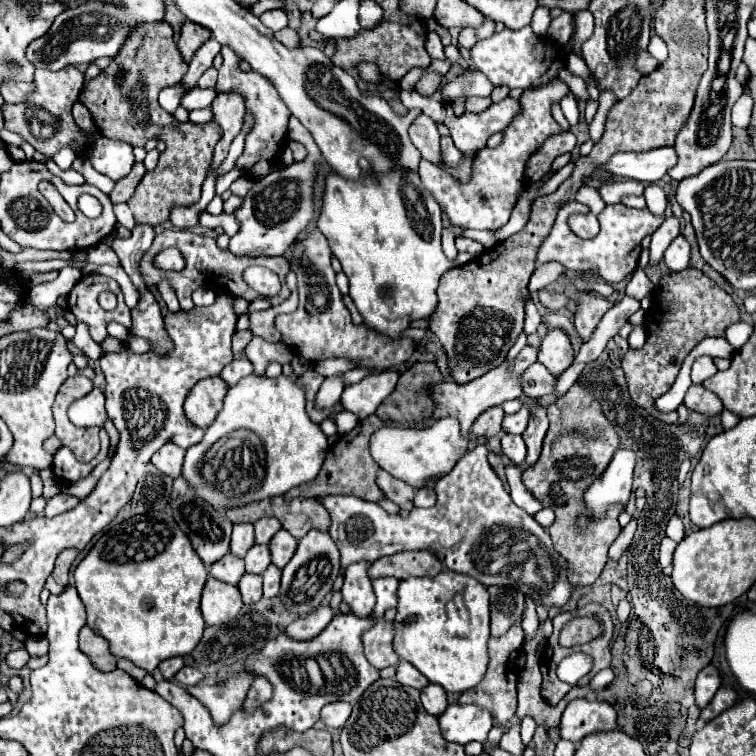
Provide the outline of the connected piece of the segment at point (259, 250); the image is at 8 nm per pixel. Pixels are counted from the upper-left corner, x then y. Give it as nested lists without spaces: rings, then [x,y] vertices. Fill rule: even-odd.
[[[290,117],[288,135],[292,141],[302,143],[308,151],[304,161],[292,163],[288,167],[282,167],[274,173],[268,173],[260,181],[254,183],[254,187],[244,197],[242,205],[234,209],[236,221],[240,221],[238,233],[230,239],[230,251],[234,255],[284,255],[290,245],[296,241],[302,229],[314,219],[314,181],[320,167],[320,149],[316,147],[312,135],[302,127],[302,123],[296,117]]]

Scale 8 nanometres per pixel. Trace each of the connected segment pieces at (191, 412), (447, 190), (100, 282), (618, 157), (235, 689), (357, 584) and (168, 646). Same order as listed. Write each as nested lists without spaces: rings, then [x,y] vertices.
[[[208,377],[198,381],[186,401],[184,401],[184,413],[186,417],[200,429],[208,429],[216,415],[222,409],[222,399],[228,391],[228,385],[220,377]]]
[[[552,83],[542,89],[528,89],[520,97],[520,117],[508,125],[504,133],[504,141],[496,147],[484,147],[476,151],[472,157],[472,177],[462,183],[452,177],[450,169],[460,165],[464,155],[456,149],[450,137],[442,137],[442,163],[430,163],[422,159],[420,163],[420,181],[428,193],[436,199],[436,203],[446,213],[448,221],[460,229],[500,229],[508,223],[510,213],[514,209],[518,193],[524,189],[526,181],[526,163],[538,151],[538,147],[554,133],[560,133],[560,125],[552,117],[552,103],[560,101],[568,93],[566,83]]]
[[[88,275],[68,295],[68,309],[76,315],[76,319],[88,323],[90,335],[96,343],[102,343],[106,339],[108,321],[116,321],[124,327],[130,327],[130,309],[124,307],[124,301],[118,301],[118,307],[114,311],[104,311],[98,305],[100,291],[104,291],[104,277]]]
[[[660,147],[644,153],[616,153],[604,169],[616,177],[654,183],[662,179],[668,169],[672,169],[672,165],[676,165],[676,149]]]
[[[242,669],[228,673],[228,677],[220,685],[214,687],[196,685],[196,687],[188,687],[186,691],[208,707],[214,723],[220,727],[228,723],[230,717],[242,707],[242,701],[246,699],[252,681],[254,681],[254,673]]]
[[[366,561],[350,565],[346,569],[344,585],[340,591],[342,601],[350,607],[350,613],[356,617],[368,617],[376,605],[376,595],[366,569],[368,569]]]
[[[148,511],[108,529],[74,569],[76,589],[88,613],[88,627],[108,639],[116,657],[126,657],[138,667],[152,673],[160,661],[174,655],[190,653],[202,637],[204,619],[200,613],[200,597],[208,579],[208,571],[192,549],[184,531],[166,511]]]

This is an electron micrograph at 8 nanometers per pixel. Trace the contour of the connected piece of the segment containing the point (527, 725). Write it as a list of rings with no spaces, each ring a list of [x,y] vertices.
[[[526,715],[526,717],[522,719],[522,743],[524,743],[524,745],[528,745],[528,743],[532,741],[534,731],[536,731],[536,721],[534,721],[534,717]]]

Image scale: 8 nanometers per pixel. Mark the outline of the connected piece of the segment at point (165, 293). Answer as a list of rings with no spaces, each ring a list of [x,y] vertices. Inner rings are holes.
[[[162,279],[162,281],[160,281],[160,285],[158,285],[158,291],[160,291],[162,299],[166,301],[166,305],[168,305],[168,309],[170,309],[172,313],[180,309],[180,307],[178,307],[178,299],[176,299],[176,293],[174,293],[174,287],[172,287],[172,283],[170,283],[168,279]]]

